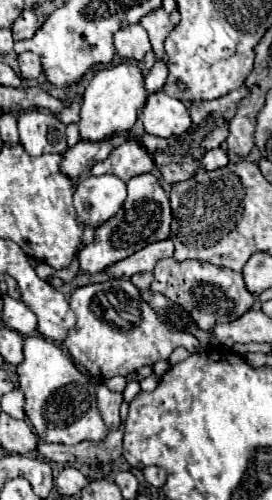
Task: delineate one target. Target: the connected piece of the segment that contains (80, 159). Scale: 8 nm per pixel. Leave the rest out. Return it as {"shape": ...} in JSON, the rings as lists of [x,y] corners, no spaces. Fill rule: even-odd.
{"shape":[[[110,137],[106,141],[100,143],[90,143],[90,141],[78,141],[74,147],[68,147],[62,153],[62,161],[60,161],[60,171],[68,177],[68,179],[78,179],[80,175],[84,175],[86,171],[92,169],[94,163],[106,159],[110,155],[110,151],[114,147],[118,147],[118,143],[122,143],[124,137]]]}

